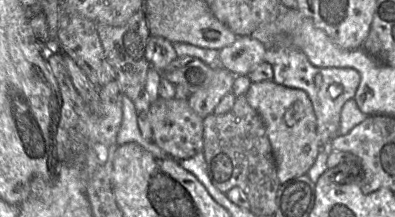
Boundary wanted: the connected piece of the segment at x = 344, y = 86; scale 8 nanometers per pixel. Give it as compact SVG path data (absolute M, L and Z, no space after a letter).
M279 35L275 42L267 47L264 60L274 70L274 82L306 92L316 115L317 135L322 148L330 150L329 142L334 136L339 135L341 110L348 100L354 98L360 84L359 72L349 67L316 67L305 53L293 46L284 35Z

